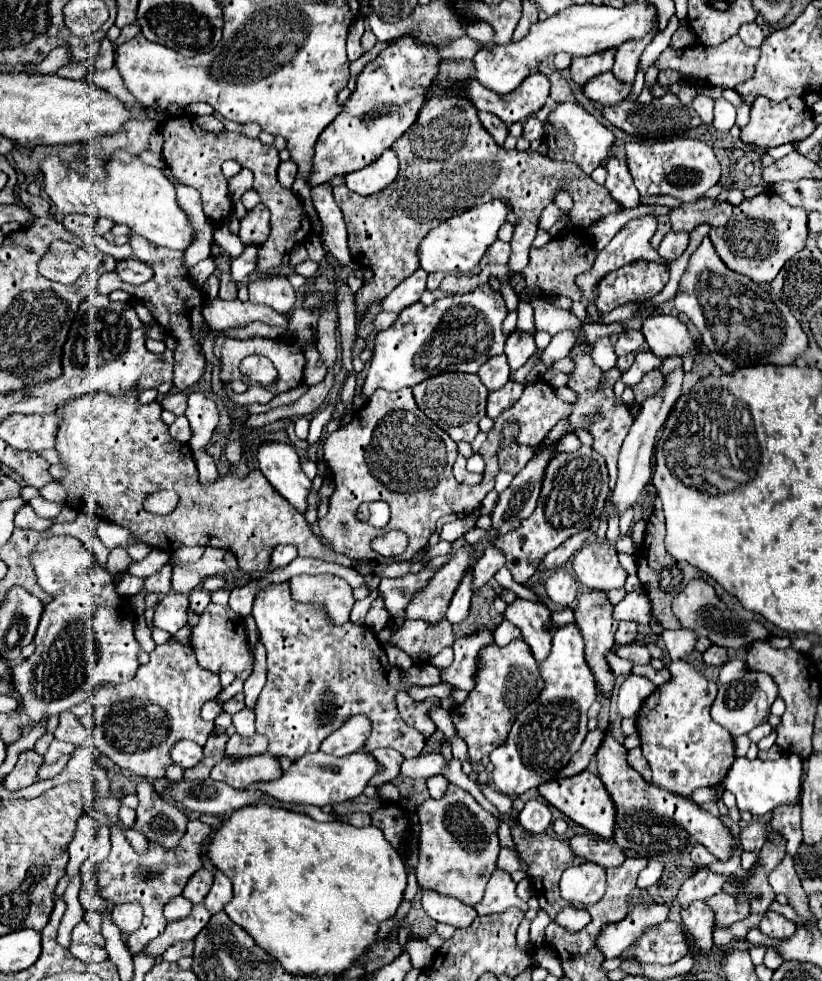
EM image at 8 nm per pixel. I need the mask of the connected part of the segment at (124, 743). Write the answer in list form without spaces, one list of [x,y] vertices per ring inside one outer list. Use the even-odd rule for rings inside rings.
[[[172,638],[156,646],[150,654],[150,662],[138,668],[134,680],[120,686],[104,686],[94,692],[92,706],[96,724],[90,730],[92,744],[118,768],[136,778],[148,782],[164,778],[164,768],[172,764],[168,752],[174,742],[188,738],[200,746],[206,744],[215,724],[201,718],[200,708],[220,692],[222,684],[218,674],[200,668],[192,650]]]

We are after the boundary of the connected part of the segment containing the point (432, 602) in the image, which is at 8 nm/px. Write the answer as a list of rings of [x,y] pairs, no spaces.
[[[468,552],[456,554],[446,566],[442,566],[428,584],[412,596],[412,602],[406,608],[406,619],[422,619],[426,622],[438,622],[444,618],[444,612],[450,604],[450,598],[462,578],[462,574],[474,564],[474,558]]]

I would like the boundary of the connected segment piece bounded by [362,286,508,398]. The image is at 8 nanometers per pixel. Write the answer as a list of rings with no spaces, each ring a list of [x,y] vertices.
[[[480,286],[462,296],[440,298],[432,306],[424,306],[422,302],[412,304],[400,312],[398,320],[388,330],[376,334],[362,396],[368,398],[378,388],[412,388],[442,372],[478,372],[488,358],[504,352],[506,336],[502,334],[502,322],[506,314],[502,294],[494,292],[490,286]]]

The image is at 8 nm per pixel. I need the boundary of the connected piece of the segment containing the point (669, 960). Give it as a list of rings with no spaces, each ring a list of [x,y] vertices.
[[[668,920],[648,928],[642,938],[622,954],[622,958],[638,958],[646,964],[674,964],[686,954],[688,940],[684,928]]]

